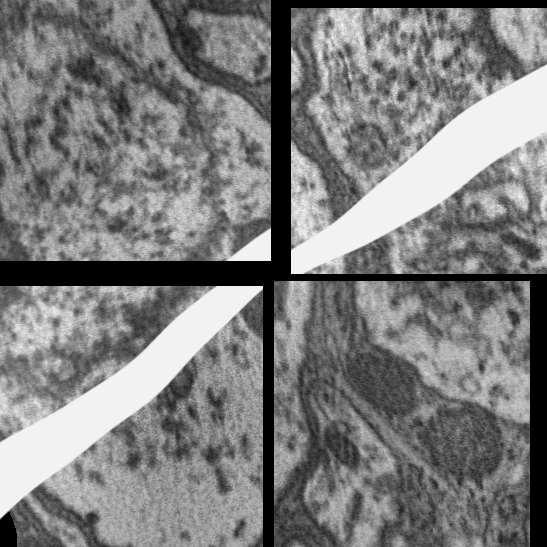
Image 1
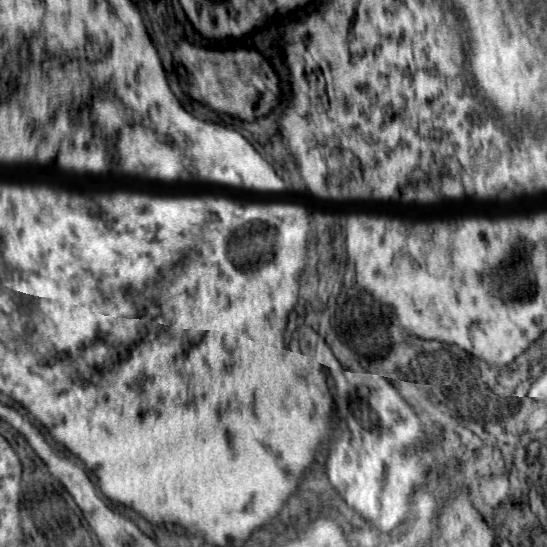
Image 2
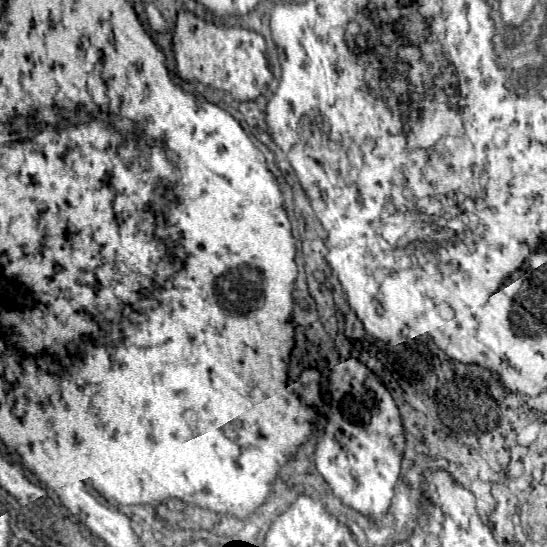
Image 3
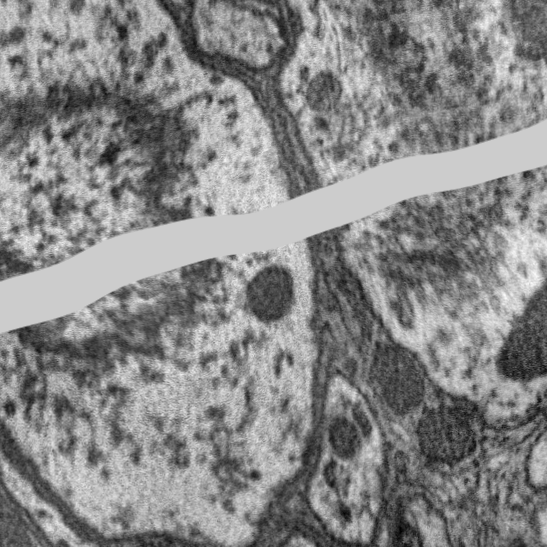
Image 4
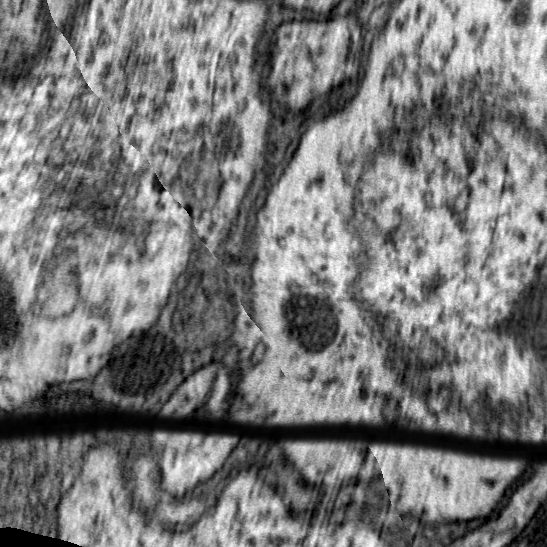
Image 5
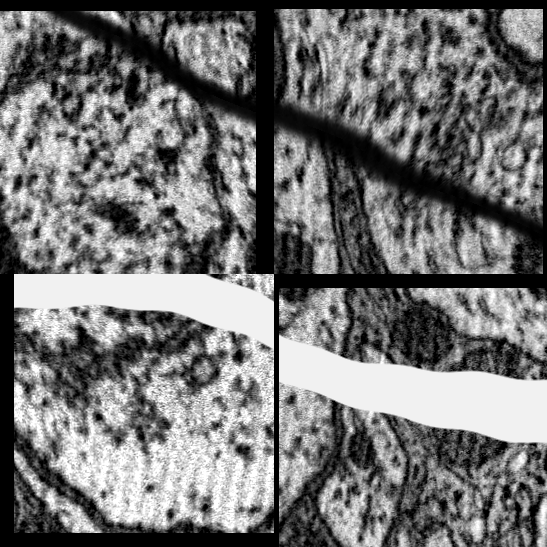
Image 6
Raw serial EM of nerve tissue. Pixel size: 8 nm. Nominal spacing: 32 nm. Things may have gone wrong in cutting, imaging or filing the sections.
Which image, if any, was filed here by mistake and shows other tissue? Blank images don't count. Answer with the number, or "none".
none

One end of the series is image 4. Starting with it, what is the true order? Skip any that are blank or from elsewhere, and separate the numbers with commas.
4, 3, 5, 6, 2, 1

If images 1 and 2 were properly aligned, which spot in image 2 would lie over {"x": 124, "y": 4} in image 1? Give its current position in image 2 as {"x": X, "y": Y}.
{"x": 124, "y": 38}

